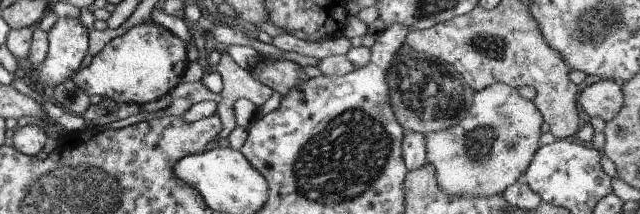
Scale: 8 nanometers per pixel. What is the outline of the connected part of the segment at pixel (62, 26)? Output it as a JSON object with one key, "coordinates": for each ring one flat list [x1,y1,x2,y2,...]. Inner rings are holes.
{"coordinates":[[57,17,47,32,47,55,41,65,34,67,35,81,40,87,57,87,68,80,81,65,87,53,87,30,79,17]]}

